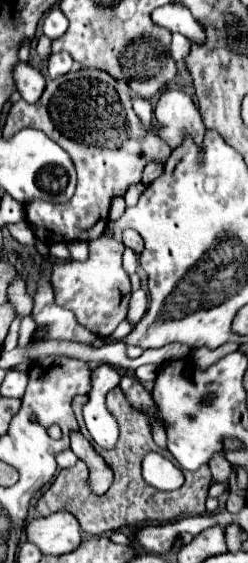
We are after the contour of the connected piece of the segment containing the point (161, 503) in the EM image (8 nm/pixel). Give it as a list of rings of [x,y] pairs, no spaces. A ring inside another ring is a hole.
[[[115,387],[109,393],[109,405],[113,405],[113,415],[117,417],[119,425],[119,441],[111,451],[101,451],[109,467],[113,469],[114,481],[109,489],[109,493],[97,497],[91,493],[89,483],[87,483],[87,467],[83,461],[77,461],[75,467],[61,469],[53,485],[39,497],[35,509],[39,515],[51,515],[61,509],[73,513],[79,521],[82,531],[88,535],[101,536],[103,533],[113,533],[119,529],[129,529],[135,525],[143,525],[145,521],[149,523],[173,523],[175,519],[187,517],[187,515],[205,515],[205,499],[207,491],[213,483],[209,467],[201,467],[199,471],[187,473],[187,481],[181,489],[177,491],[155,491],[153,487],[145,485],[141,477],[141,461],[149,451],[161,451],[151,437],[151,423],[149,417],[137,409],[133,409],[125,395],[121,393],[119,387]]]

